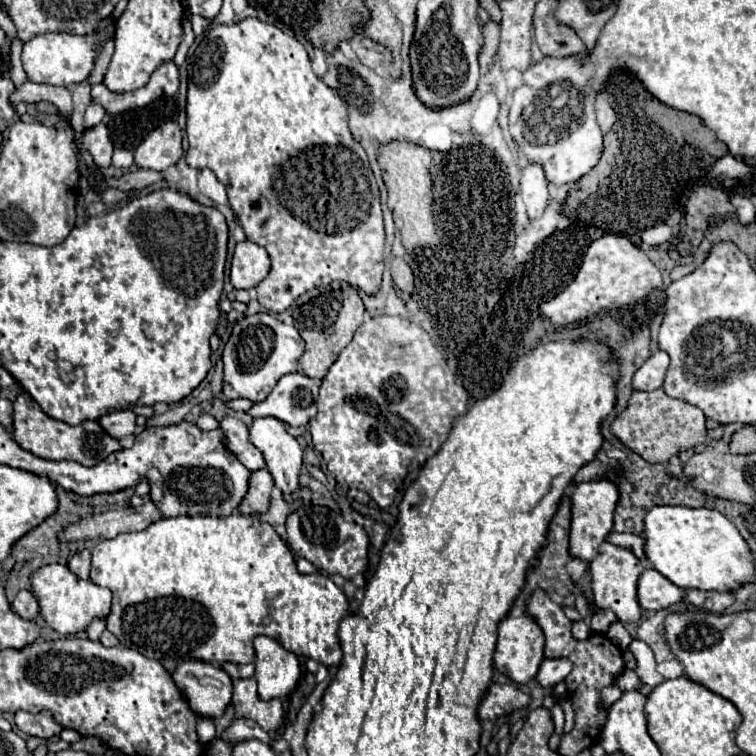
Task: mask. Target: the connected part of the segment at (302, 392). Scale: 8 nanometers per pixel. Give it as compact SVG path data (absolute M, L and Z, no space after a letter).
M289 373L279 379L265 401L255 403L247 413L253 419L275 417L291 427L301 427L317 415L317 391L315 379L303 373Z

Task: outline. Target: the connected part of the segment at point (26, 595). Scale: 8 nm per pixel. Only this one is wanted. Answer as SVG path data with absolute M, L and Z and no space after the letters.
M19 591L13 601L13 611L23 619L33 621L35 615L39 613L39 603L31 591Z

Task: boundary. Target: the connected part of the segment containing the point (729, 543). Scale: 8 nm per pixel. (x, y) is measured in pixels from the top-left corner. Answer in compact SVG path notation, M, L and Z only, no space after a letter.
M653 507L645 517L645 555L653 569L681 589L735 591L755 581L755 559L737 527L717 509Z

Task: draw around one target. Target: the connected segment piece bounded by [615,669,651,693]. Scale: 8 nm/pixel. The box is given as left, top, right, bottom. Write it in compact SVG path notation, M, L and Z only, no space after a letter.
M625 669L621 675L619 675L619 679L617 679L617 683L615 683L623 693L627 693L627 691L641 691L641 693L649 693L651 689L649 687L643 687L643 683L639 683L639 677L635 675L635 671L631 671L631 669Z

